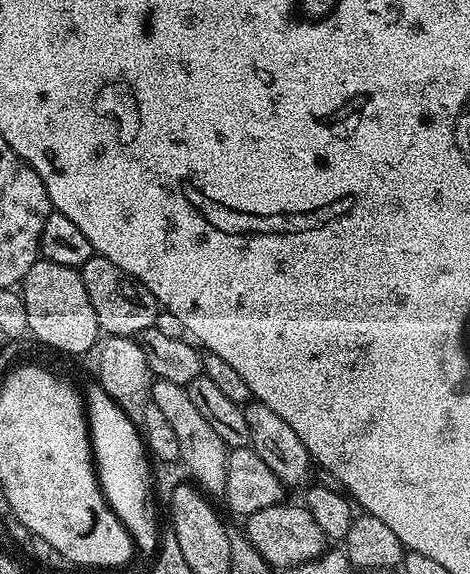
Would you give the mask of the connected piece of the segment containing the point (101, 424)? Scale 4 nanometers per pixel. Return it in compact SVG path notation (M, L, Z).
M90 385L89 391L84 391L83 398L87 403L87 421L91 435L95 469L101 484L101 491L105 493L105 500L117 514L117 518L129 531L136 549L145 554L152 555L159 545L159 533L157 534L157 522L153 519L153 510L149 507L149 490L151 494L151 462L147 457L147 447L139 433L138 427L128 418L123 411L103 392L101 387Z

